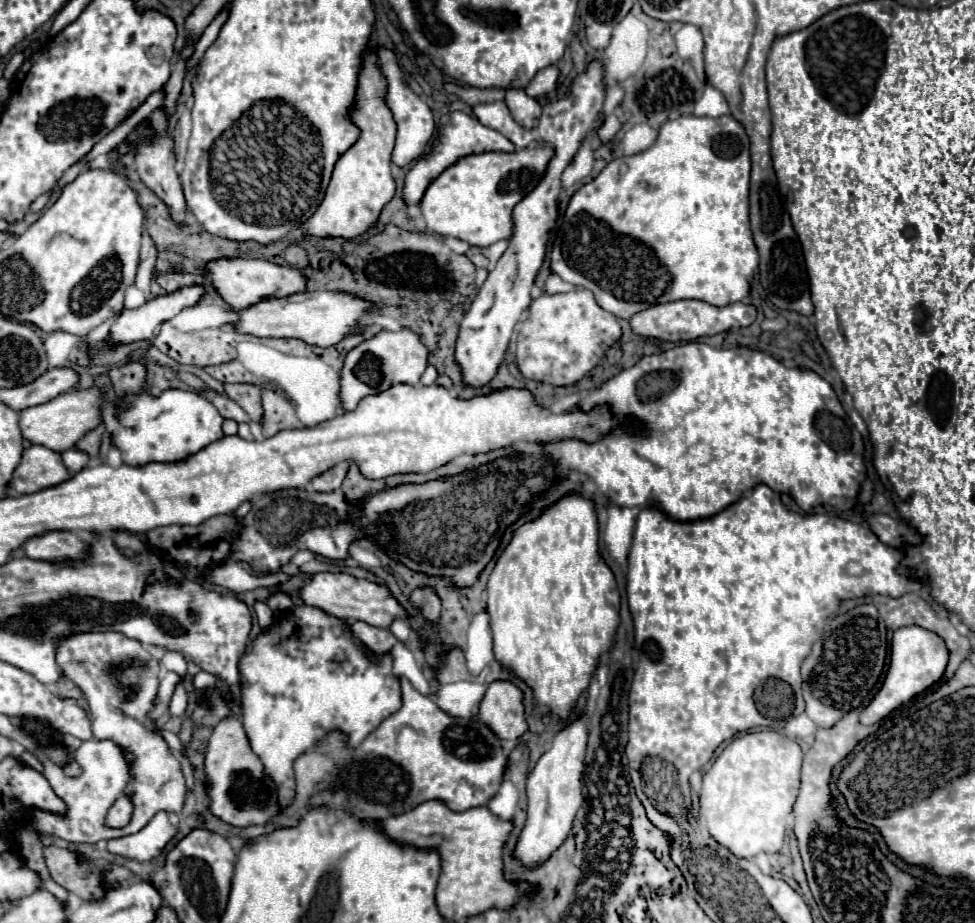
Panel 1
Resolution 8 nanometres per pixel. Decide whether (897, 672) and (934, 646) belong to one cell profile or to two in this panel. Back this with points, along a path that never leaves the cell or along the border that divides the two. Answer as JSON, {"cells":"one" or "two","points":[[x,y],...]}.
{"cells":"one","points":[[923,669]]}

